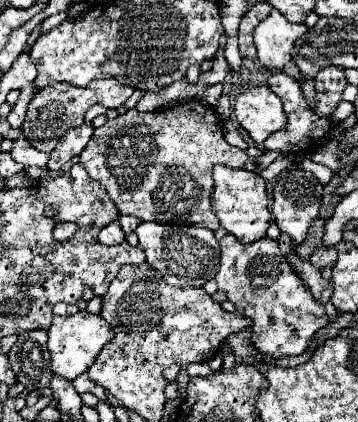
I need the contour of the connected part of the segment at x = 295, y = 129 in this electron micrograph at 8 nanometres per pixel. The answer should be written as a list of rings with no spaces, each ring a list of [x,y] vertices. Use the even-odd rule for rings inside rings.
[[[276,72],[276,74],[270,76],[268,86],[284,102],[284,112],[288,116],[288,124],[286,124],[286,128],[274,132],[264,142],[264,150],[276,150],[276,152],[284,152],[284,154],[312,152],[318,146],[318,142],[328,134],[328,130],[330,130],[330,118],[320,118],[312,108],[308,108],[308,104],[304,100],[304,94],[300,90],[300,84],[294,78],[290,78],[290,76],[282,74],[282,72]]]

